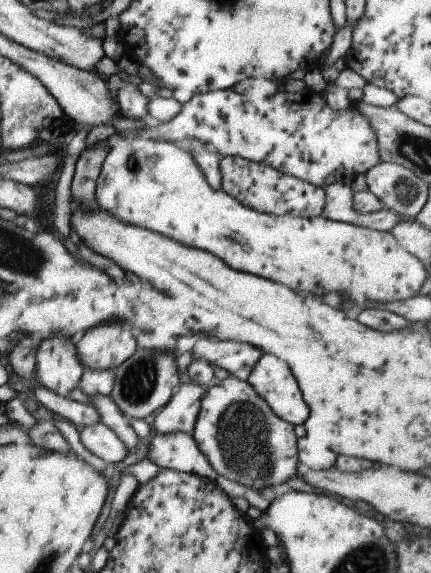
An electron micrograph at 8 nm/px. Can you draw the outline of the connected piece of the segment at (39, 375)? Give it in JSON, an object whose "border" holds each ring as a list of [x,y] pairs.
{"border":[[[44,341],[36,353],[34,381],[60,397],[68,395],[79,387],[84,365],[76,359],[74,345],[70,341]]]}

